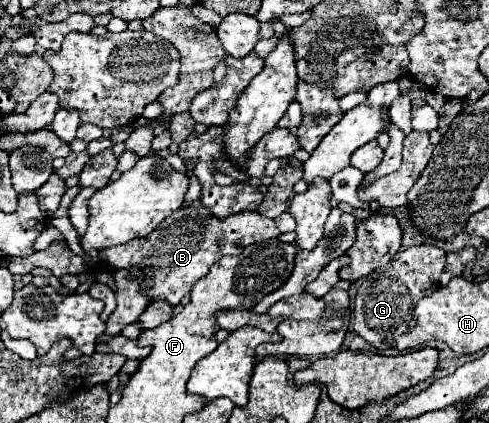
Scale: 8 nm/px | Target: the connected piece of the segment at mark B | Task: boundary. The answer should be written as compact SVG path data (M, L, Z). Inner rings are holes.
M201 202L191 206L181 206L171 218L163 220L163 226L155 228L155 234L147 238L131 240L123 246L111 248L103 252L103 260L113 268L129 268L139 264L141 270L147 274L149 296L153 300L165 298L171 304L179 304L185 294L189 294L191 286L201 280L209 268L219 262L223 256L239 254L245 246L277 238L279 230L271 218L263 218L259 212L243 212L233 214L225 220L211 218L207 210L203 210Z

